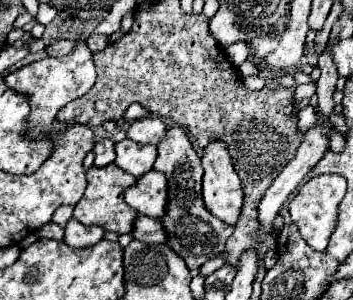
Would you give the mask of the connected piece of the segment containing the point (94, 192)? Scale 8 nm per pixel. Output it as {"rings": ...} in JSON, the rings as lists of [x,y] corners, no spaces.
{"rings":[[[108,164],[104,168],[90,166],[86,170],[86,180],[88,180],[88,188],[86,188],[84,196],[80,198],[80,202],[74,206],[74,218],[78,222],[82,222],[84,226],[98,224],[98,226],[104,226],[104,230],[108,230],[108,232],[128,234],[132,230],[136,212],[130,206],[126,206],[122,192],[124,192],[124,188],[136,184],[136,178],[126,174],[124,170],[120,170],[116,164]]]}

